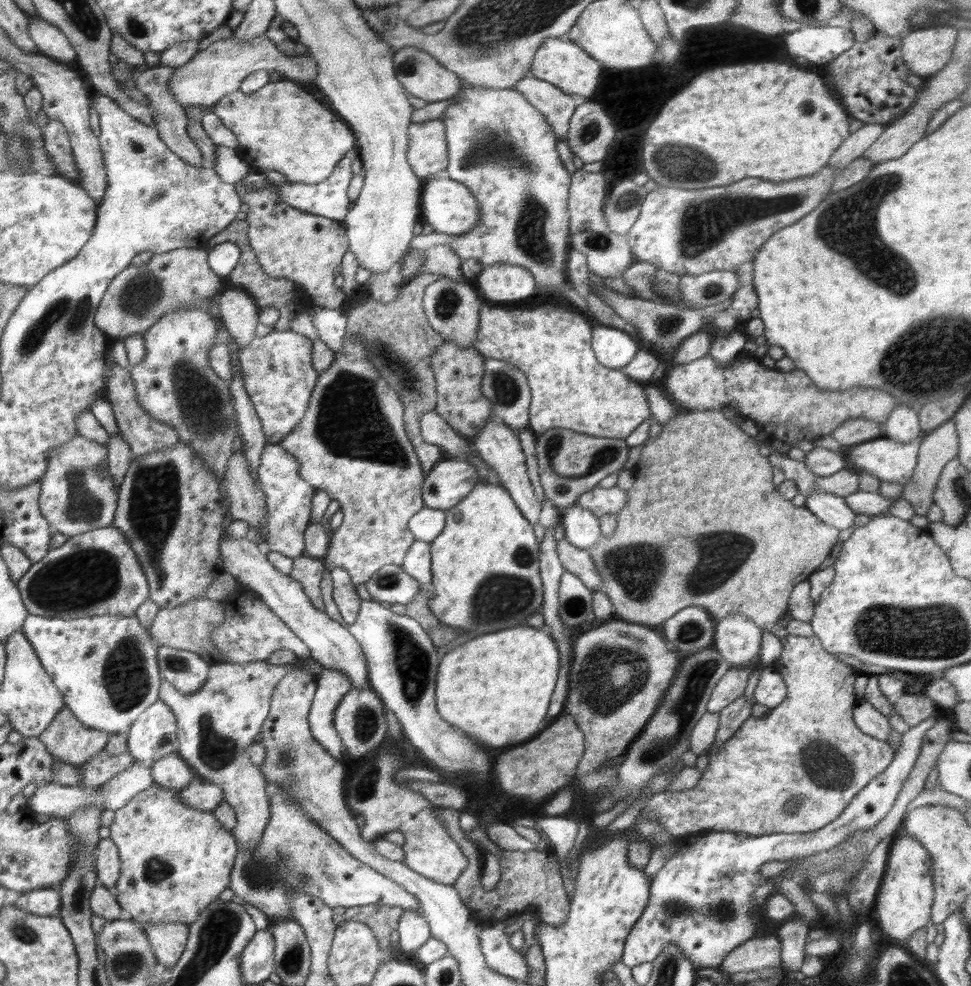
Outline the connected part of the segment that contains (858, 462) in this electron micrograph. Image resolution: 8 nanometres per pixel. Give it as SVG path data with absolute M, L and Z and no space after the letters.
M922 432L908 444L900 444L882 436L848 447L843 456L849 464L868 472L881 482L897 482L906 487L913 480L919 446L925 434Z

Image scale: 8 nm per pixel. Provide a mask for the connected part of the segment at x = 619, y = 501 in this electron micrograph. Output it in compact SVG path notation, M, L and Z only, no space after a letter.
M597 485L589 492L582 494L575 506L590 510L600 518L606 514L619 514L625 506L625 491L617 486L613 488L599 488Z

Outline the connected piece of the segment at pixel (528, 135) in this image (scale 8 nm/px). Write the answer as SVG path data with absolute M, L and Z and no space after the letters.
M462 81L458 94L441 116L445 124L448 146L448 176L466 185L478 201L480 220L463 234L432 232L414 236L410 248L423 251L436 245L452 247L460 259L476 258L482 268L498 263L523 266L535 277L537 292L563 298L561 287L571 284L567 278L568 251L570 251L570 220L568 214L569 186L571 175L562 166L557 149L557 140L552 126L544 114L526 100L526 97L510 88L478 87Z

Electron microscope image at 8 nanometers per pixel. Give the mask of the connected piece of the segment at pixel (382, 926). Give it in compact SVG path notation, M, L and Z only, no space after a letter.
M367 904L353 907L334 907L333 919L336 926L344 921L356 920L368 924L378 938L380 949L390 946L392 931L397 929L403 909L400 906Z

